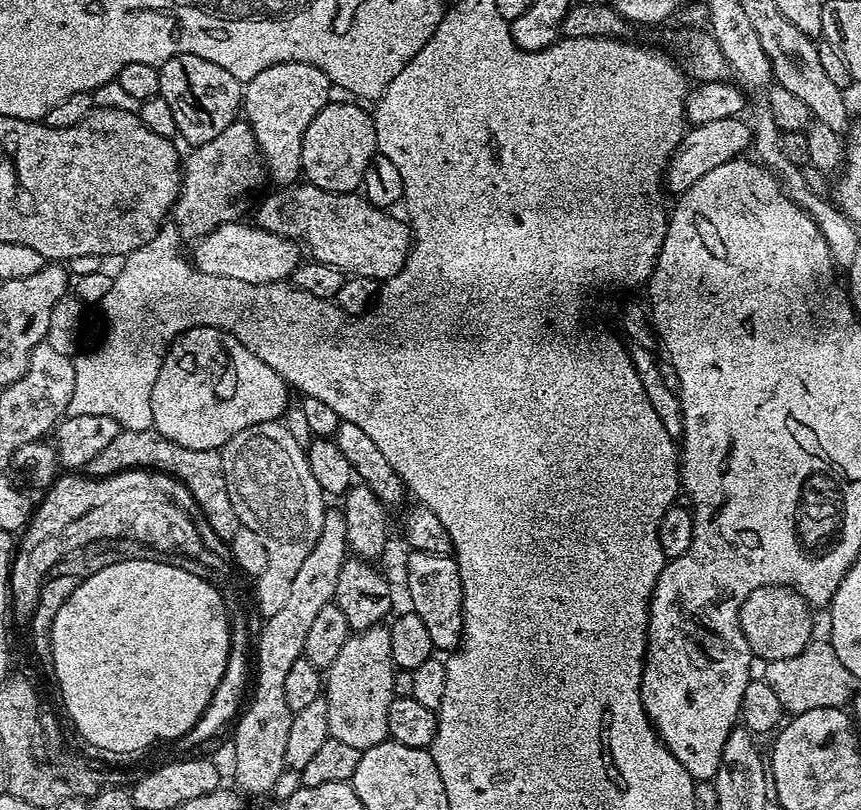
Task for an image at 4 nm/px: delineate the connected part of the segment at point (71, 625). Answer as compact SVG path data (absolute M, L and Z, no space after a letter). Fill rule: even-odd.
M120 564L120 568L108 568L108 572L100 572L100 576L96 576L96 580L88 580L88 584L84 584L84 588L80 588L80 592L76 592L76 596L72 596L72 604L68 604L68 608L64 608L64 612L58 613L58 618L54 618L56 622L52 627L52 667L51 671L56 672L56 680L60 683L60 696L64 699L64 708L68 711L68 716L72 719L74 727L80 731L80 736L88 744L93 744L96 748L101 748L104 752L140 752L143 748L151 746L155 740L172 740L177 739L178 734L183 734L191 730L194 718L197 718L206 710L207 703L210 702L211 695L214 694L215 687L218 686L219 680L222 678L226 654L231 650L231 635L226 634L226 611L224 607L224 599L221 596L221 589L211 581L200 584L200 580L192 580L192 576L184 576L178 566L174 568L165 566L160 568L160 564Z

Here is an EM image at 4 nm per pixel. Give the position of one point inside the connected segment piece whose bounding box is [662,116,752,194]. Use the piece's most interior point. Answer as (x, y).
(704, 146)

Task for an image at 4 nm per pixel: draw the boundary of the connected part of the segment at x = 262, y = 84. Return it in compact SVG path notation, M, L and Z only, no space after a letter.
M282 62L254 74L243 85L242 116L256 139L259 155L272 168L300 168L300 151L306 126L330 103L334 86L306 62Z

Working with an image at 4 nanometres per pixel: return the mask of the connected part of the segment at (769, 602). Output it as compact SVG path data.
M759 588L750 593L740 607L740 629L753 657L767 662L778 658L794 658L814 639L813 609L801 596L787 588Z

